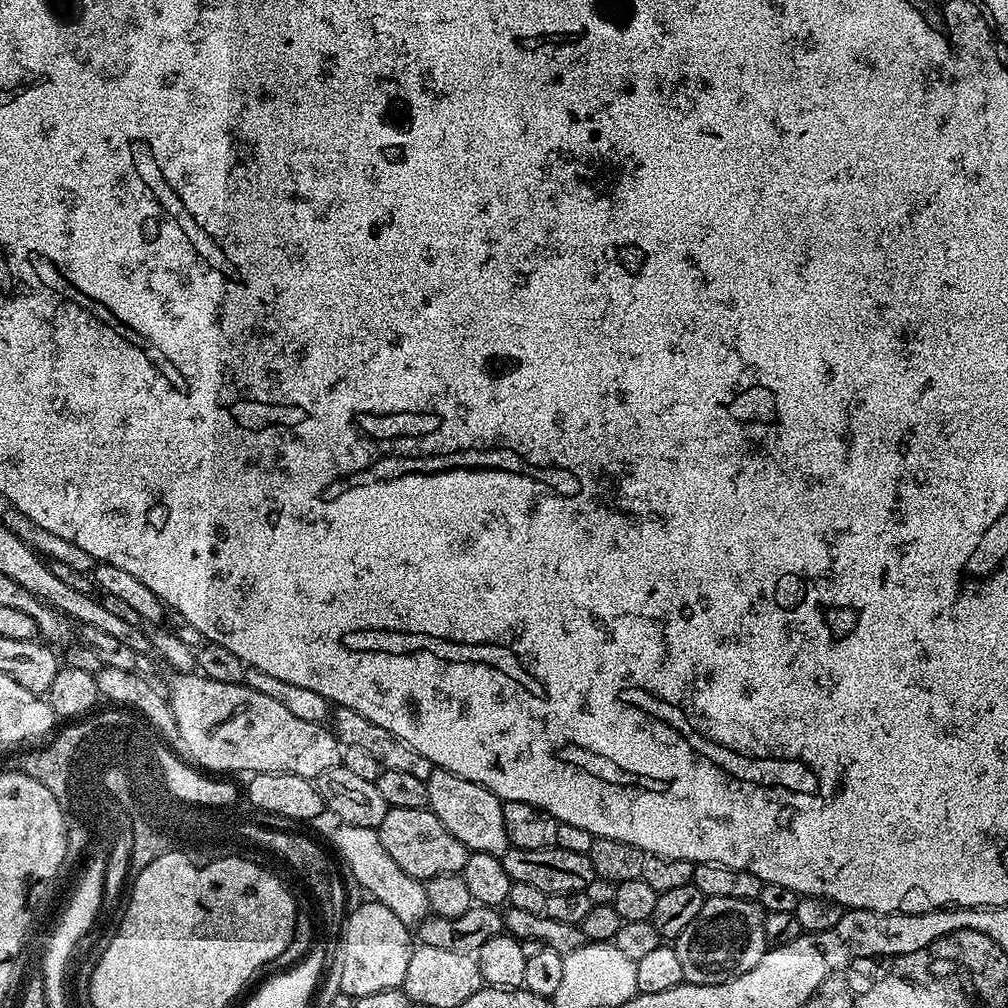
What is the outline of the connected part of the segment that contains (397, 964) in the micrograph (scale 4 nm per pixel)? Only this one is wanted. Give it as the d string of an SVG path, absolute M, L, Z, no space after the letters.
M375 902L360 904L342 921L344 928L344 983L342 989L350 997L375 994L377 990L401 987L406 978L406 965L414 947L409 925L398 922L391 910Z

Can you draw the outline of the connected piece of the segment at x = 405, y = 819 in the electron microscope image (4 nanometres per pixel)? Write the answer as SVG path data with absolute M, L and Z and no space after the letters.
M428 807L418 810L406 810L405 808L389 808L386 818L382 818L379 826L379 834L382 838L382 846L386 846L386 854L406 870L416 880L427 882L430 878L442 874L463 873L466 866L466 858L469 851L466 845L458 842L442 822L432 813Z

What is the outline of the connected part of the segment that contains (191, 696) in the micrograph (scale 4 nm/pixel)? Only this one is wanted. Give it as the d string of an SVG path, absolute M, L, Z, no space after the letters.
M195 671L177 672L166 687L166 699L174 714L176 736L184 743L184 748L193 756L201 769L212 774L228 774L224 772L289 772L299 776L315 778L331 768L339 768L342 764L342 745L336 738L335 731L324 724L306 722L290 714L286 706L274 702L274 698L266 698L266 694L258 694L258 690L249 688L247 684L227 684L214 682Z

